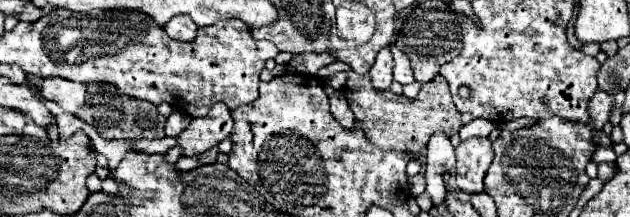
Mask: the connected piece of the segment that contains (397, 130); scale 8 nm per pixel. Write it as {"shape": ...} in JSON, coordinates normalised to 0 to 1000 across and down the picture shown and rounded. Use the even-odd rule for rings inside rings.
{"shape":[[[552,332],[546,433],[552,452],[552,479],[556,479],[565,553],[575,571],[581,627],[610,691],[625,682],[625,691],[641,691],[641,700],[660,719],[676,682],[686,618],[705,608],[714,636],[717,618],[727,618],[727,599],[733,590],[733,535],[724,507],[724,488],[717,479],[717,433],[714,433],[711,378],[698,341],[689,350],[679,387],[670,387],[667,442],[651,461],[641,433],[632,442],[619,415],[597,424],[597,406],[590,406],[587,341]]]}

